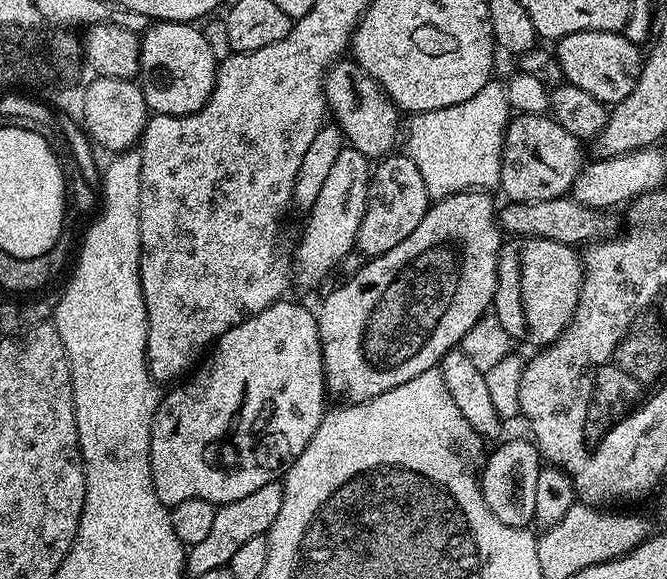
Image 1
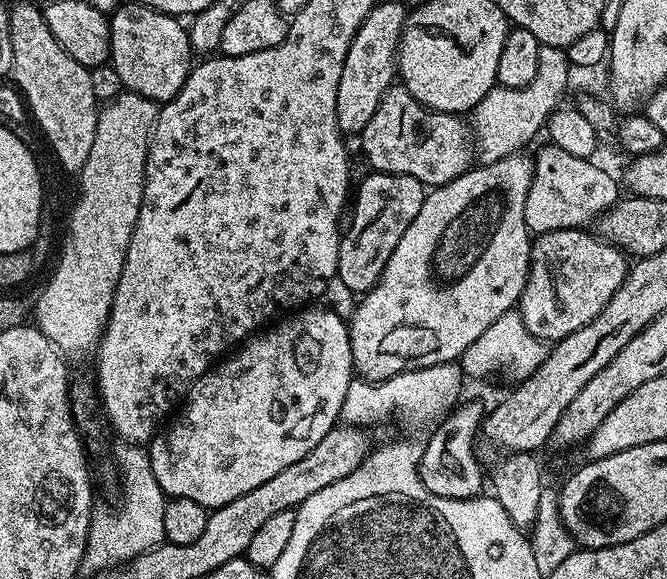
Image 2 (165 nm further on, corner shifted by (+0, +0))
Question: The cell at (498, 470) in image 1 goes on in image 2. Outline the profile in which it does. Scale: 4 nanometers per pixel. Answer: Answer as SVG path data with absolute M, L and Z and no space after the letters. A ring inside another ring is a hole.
M459 403L447 416L443 417L435 425L436 429L432 432L432 437L424 444L424 453L420 459L420 477L424 483L425 493L429 497L439 498L441 501L449 500L470 500L475 501L476 495L483 488L486 488L486 472L480 469L480 460L476 457L476 452L472 449L472 443L477 443L478 429L482 423L482 411L476 404Z

